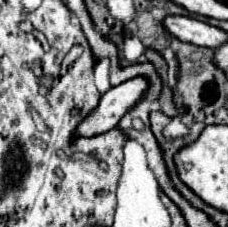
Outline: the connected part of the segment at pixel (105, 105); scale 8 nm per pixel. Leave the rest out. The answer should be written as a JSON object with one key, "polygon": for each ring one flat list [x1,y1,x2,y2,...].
{"polygon":[[129,79,119,87,111,87,101,95,99,105,79,123,75,137,95,137,117,127,119,119,139,101,139,95,147,89,145,79]]}

